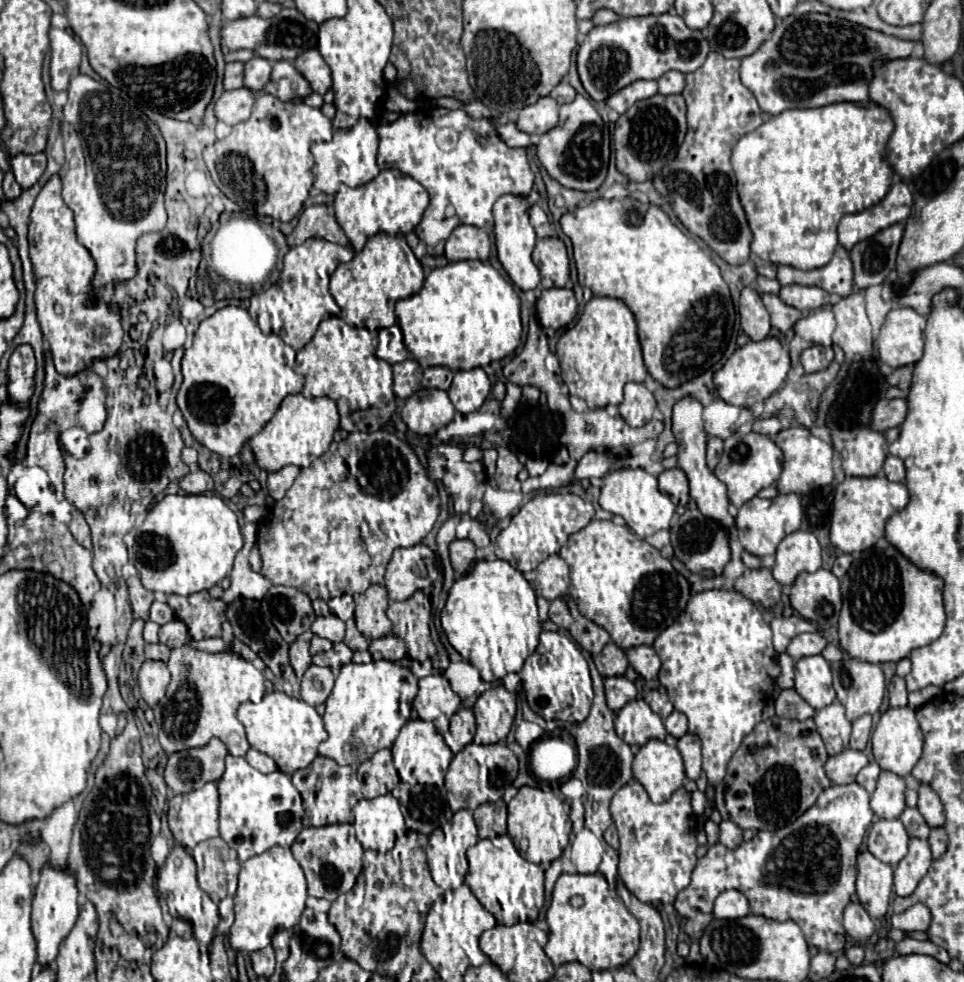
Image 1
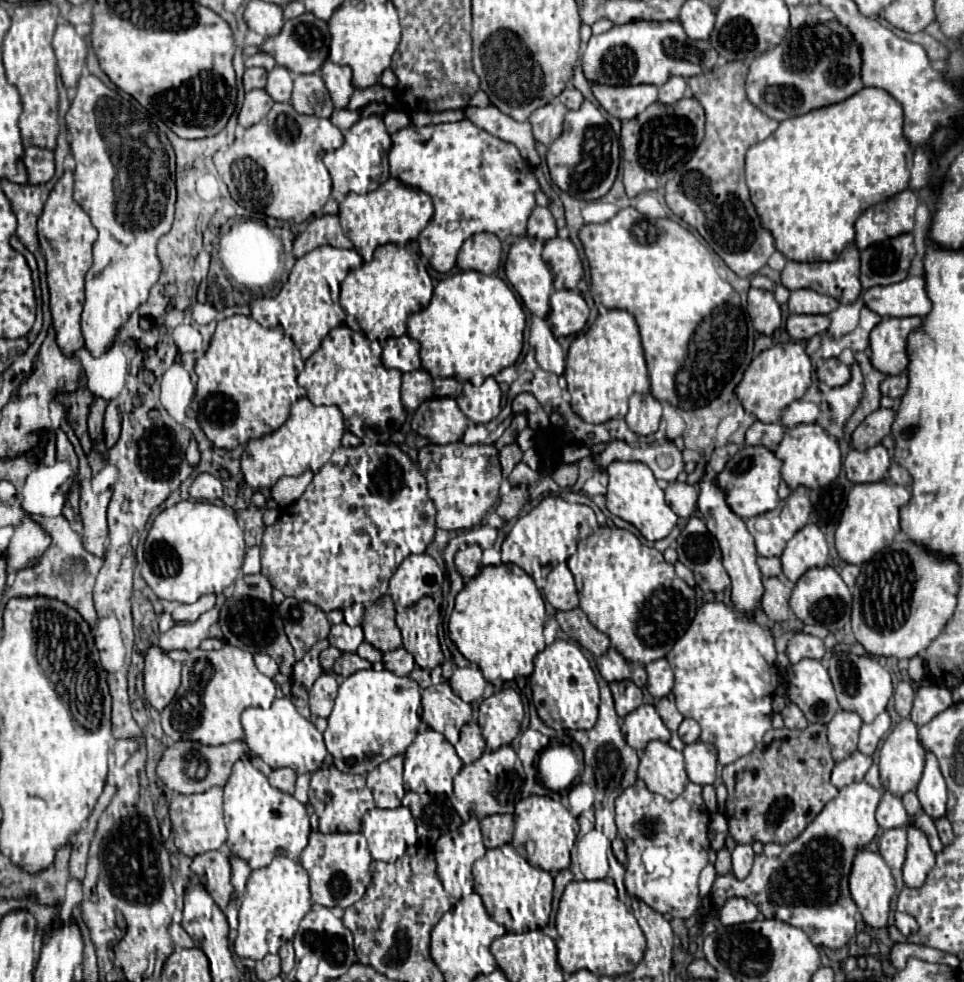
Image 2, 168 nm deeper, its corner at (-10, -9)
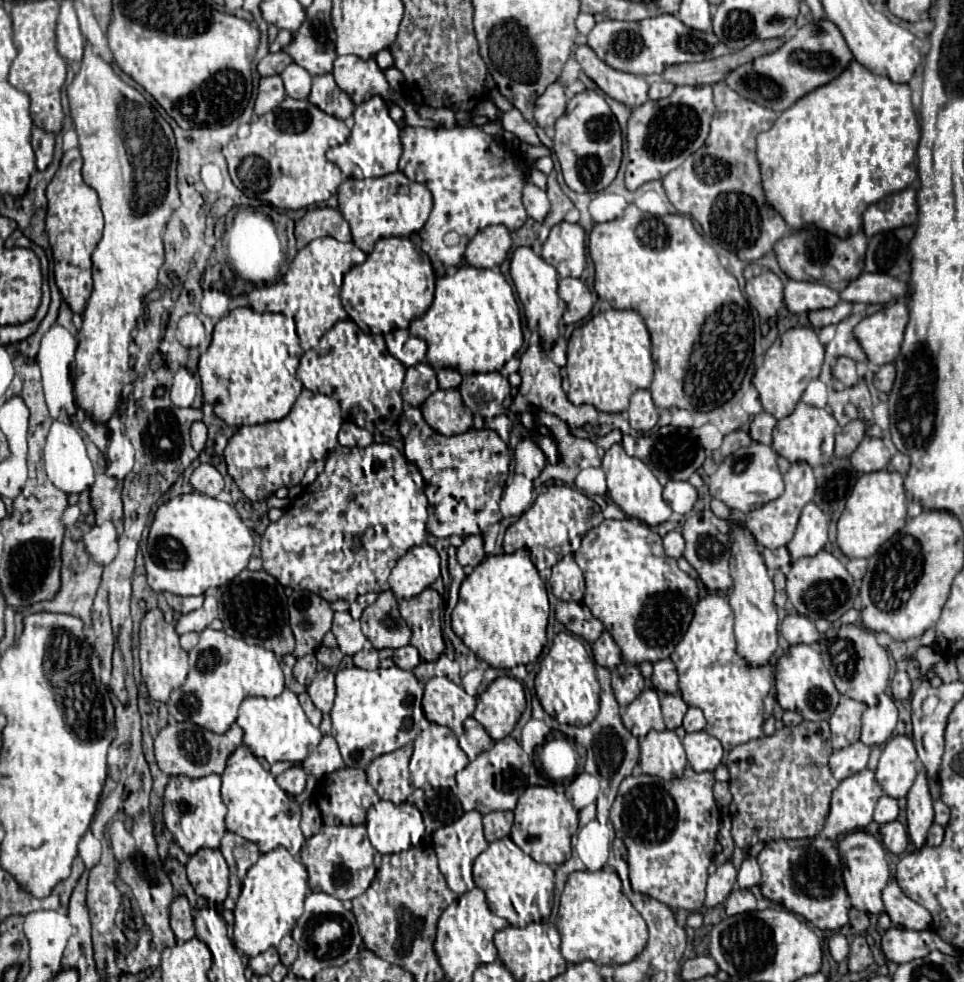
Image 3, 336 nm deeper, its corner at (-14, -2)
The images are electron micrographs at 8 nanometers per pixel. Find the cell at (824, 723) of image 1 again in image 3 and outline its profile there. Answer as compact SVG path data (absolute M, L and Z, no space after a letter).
M842 697L836 711L830 717L832 731L832 747L842 749L860 739L860 715L866 711L864 703Z

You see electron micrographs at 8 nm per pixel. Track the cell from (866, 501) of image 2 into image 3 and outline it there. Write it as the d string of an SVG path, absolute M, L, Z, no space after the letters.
M874 471L860 475L856 487L852 489L846 507L838 519L838 547L844 551L848 559L870 557L878 551L886 539L898 533L906 523L906 491L904 479L896 471Z

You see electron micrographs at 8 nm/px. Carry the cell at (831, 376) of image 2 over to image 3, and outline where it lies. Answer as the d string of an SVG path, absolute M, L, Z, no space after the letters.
M840 357L836 361L836 367L834 367L834 377L844 385L844 387L852 387L860 381L858 377L858 371L856 371L856 361L848 359L848 357Z

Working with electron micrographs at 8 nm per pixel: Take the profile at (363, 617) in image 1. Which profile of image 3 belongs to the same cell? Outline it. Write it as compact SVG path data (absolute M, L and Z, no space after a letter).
M384 591L364 611L368 623L368 639L376 649L398 649L410 643L410 629L398 613L398 603L392 591Z

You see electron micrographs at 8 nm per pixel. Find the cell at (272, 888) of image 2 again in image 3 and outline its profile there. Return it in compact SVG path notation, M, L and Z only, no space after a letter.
M284 847L262 853L260 859L248 869L242 883L242 893L234 907L234 945L248 957L254 957L270 947L278 947L280 939L288 935L302 915L304 899L308 893L306 867L292 857Z

